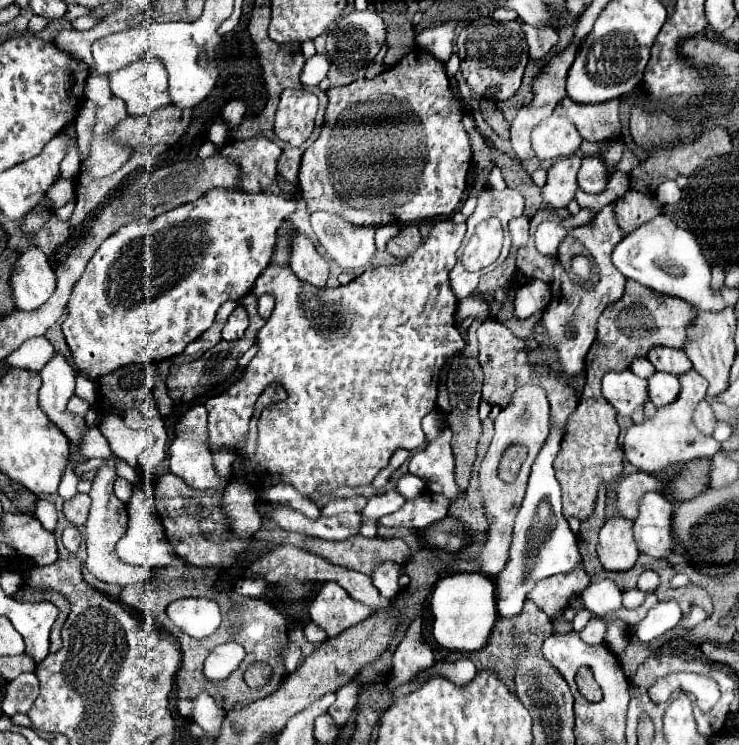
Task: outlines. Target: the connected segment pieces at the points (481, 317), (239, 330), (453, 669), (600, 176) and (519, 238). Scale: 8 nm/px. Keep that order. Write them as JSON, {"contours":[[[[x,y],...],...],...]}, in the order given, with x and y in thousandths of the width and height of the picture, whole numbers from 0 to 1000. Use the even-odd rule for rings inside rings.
{"contours":[[[[641,391],[641,393],[633,396],[633,399],[628,399],[628,404],[620,404],[620,420],[617,420],[617,423],[620,423],[620,426],[617,426],[617,428],[620,428],[617,436],[622,436],[631,426],[641,426],[641,428],[647,428],[647,431],[658,431],[660,426],[666,426],[660,407],[650,399],[647,391]]],[[[322,409],[317,415],[317,420],[311,423],[306,439],[300,442],[300,455],[319,458],[319,455],[325,455],[330,450],[333,439],[336,439],[336,420],[333,420],[333,415],[327,409]]],[[[622,885],[617,890],[590,890],[590,895],[585,895],[582,903],[601,906],[617,919],[633,919],[644,909],[644,895],[633,885]]],[[[793,211],[782,232],[782,248],[793,259],[817,259],[823,248],[823,227],[812,211]]],[[[712,291],[693,294],[690,305],[687,305],[687,313],[690,313],[690,321],[693,321],[696,332],[709,332],[714,326],[714,294]]]]}

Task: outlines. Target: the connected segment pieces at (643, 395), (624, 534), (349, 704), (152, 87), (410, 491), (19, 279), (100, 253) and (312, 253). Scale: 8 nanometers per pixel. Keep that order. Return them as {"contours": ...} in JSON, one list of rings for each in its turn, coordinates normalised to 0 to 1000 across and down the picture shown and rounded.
{"contours":[[[[853,495],[825,498],[815,506],[817,536],[844,560],[853,560],[861,546],[877,538],[874,509],[866,509]]],[[[828,694],[812,710],[809,750],[823,766],[850,766],[861,758],[866,740],[861,737],[855,718],[855,699],[844,694]]],[[[474,914],[471,919],[465,919],[455,928],[455,944],[444,952],[444,960],[452,965],[457,979],[463,979],[468,973],[474,957],[479,954],[482,933],[484,933],[484,917],[482,914]]],[[[192,77],[179,87],[146,101],[149,119],[157,130],[168,133],[176,154],[206,154],[214,144],[233,140],[227,125],[227,98],[214,77]]],[[[558,635],[544,638],[544,640],[536,646],[536,659],[539,659],[547,670],[560,670],[560,667],[568,664],[574,656],[576,656],[576,648],[574,648],[568,640],[558,638]]],[[[46,329],[27,340],[16,361],[14,385],[22,415],[43,417],[65,404],[76,385],[76,369],[54,332]]],[[[287,254],[287,256],[281,256],[281,262],[260,270],[260,272],[244,275],[233,283],[225,283],[208,294],[192,291],[187,297],[179,297],[179,299],[162,305],[127,340],[124,350],[119,353],[119,361],[111,366],[111,374],[97,385],[97,399],[92,401],[92,415],[89,415],[92,420],[89,420],[89,428],[84,434],[84,447],[92,450],[92,463],[95,463],[103,493],[108,493],[116,501],[124,501],[124,506],[138,506],[143,501],[152,501],[160,493],[168,493],[168,490],[214,487],[214,485],[222,485],[227,479],[244,477],[257,458],[268,455],[290,434],[292,417],[298,415],[298,409],[303,404],[309,404],[309,401],[325,404],[330,396],[336,396],[341,391],[346,372],[365,353],[365,345],[371,340],[371,329],[373,329],[373,310],[376,310],[382,294],[390,286],[395,286],[398,281],[401,281],[398,270],[390,270],[390,267],[384,267],[379,262],[368,262],[368,259],[330,259],[325,254]]],[[[401,313],[401,318],[395,321],[392,358],[406,377],[419,380],[428,388],[441,388],[444,350],[430,342],[422,323],[409,313]]]]}

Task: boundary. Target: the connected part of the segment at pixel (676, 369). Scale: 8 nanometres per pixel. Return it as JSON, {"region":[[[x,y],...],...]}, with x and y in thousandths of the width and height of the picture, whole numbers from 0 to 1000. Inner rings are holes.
{"region":[[[882,466],[877,471],[877,485],[890,495],[909,503],[923,503],[936,495],[934,482],[920,468],[904,468],[904,466]]]}

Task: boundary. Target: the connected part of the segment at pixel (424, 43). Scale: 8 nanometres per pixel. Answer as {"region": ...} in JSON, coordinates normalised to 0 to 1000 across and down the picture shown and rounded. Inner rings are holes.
{"region":[[[606,28],[598,34],[582,34],[563,42],[563,60],[585,71],[595,85],[604,85],[612,74],[612,50],[625,28]]]}

